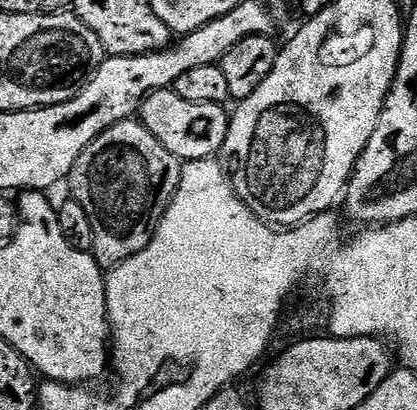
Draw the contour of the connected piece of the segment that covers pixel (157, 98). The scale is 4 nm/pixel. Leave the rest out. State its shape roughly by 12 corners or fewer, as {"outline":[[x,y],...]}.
{"outline":[[170,88],[143,100],[140,123],[179,160],[226,147],[231,117]]}

